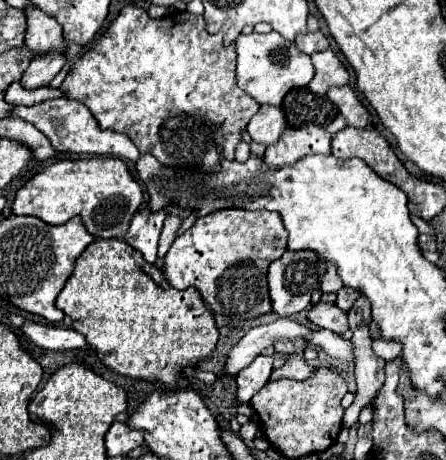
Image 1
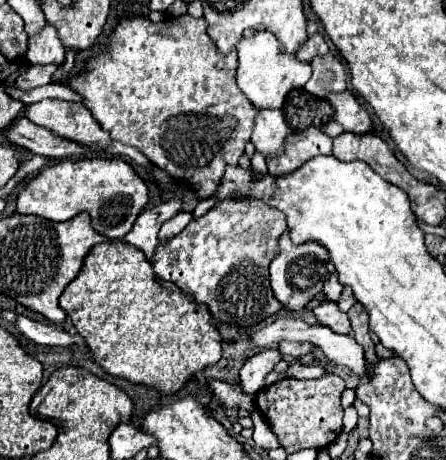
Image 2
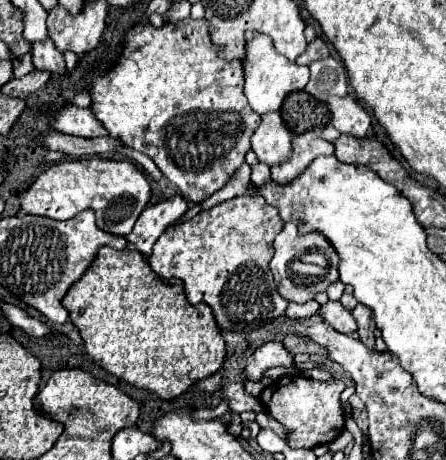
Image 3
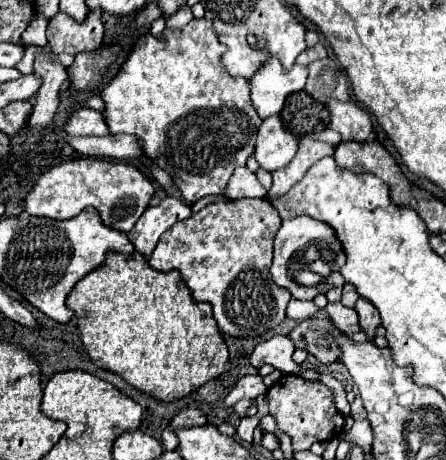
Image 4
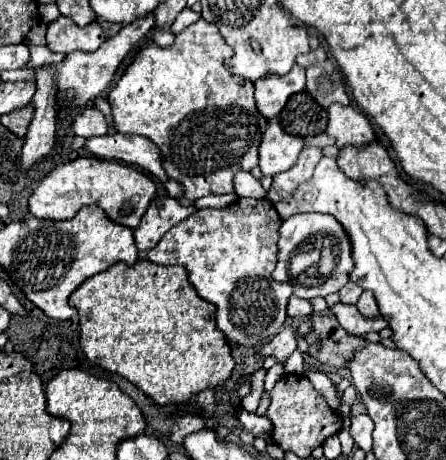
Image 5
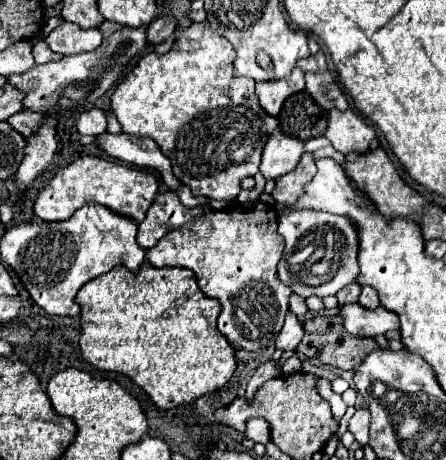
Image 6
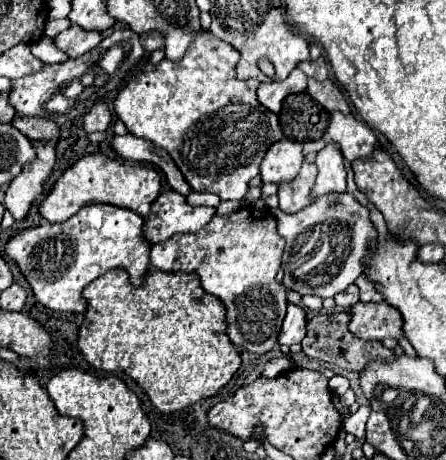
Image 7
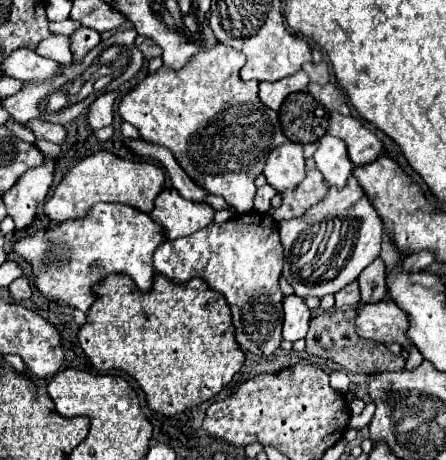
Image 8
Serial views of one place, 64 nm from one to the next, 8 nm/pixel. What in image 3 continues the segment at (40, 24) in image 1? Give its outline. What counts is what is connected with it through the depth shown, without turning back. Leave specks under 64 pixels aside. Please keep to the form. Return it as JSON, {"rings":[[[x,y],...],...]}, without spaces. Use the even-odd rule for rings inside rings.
{"rings":[[[48,38],[46,42],[32,44],[32,62],[34,62],[34,68],[50,72],[50,76],[52,76],[54,80],[66,74],[64,56],[62,56],[60,50],[54,48],[54,44],[52,44],[50,38]]]}

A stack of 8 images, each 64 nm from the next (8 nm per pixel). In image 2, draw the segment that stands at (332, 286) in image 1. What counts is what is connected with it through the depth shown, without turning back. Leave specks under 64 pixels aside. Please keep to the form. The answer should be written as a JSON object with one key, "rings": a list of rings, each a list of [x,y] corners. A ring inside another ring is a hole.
{"rings":[[[332,274],[332,276],[324,282],[324,294],[326,294],[328,300],[334,300],[334,302],[336,302],[336,300],[340,298],[342,290],[344,290],[344,286],[338,282],[338,276],[336,276],[336,274]]]}

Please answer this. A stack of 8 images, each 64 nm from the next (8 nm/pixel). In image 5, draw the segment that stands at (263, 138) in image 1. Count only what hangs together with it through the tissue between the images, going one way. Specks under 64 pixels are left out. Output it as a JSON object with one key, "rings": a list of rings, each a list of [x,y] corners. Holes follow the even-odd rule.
{"rings":[[[272,118],[264,140],[260,144],[260,170],[264,176],[276,176],[280,172],[290,170],[296,164],[296,158],[300,156],[304,148],[304,140],[290,136],[282,130],[278,118]]]}

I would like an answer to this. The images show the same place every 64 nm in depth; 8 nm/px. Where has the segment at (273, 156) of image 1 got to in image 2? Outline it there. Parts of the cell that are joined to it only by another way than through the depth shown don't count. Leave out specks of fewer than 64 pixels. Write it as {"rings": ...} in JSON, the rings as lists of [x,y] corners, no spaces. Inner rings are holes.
{"rings":[[[314,126],[302,132],[294,132],[286,140],[284,154],[268,160],[268,172],[272,176],[288,176],[310,158],[320,154],[332,154],[332,138]]]}

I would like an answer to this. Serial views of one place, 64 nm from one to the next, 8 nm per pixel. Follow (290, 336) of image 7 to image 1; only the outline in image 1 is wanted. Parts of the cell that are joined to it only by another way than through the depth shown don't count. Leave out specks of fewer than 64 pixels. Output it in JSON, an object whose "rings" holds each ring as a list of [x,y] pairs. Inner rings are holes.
{"rings":[[[260,354],[260,356],[256,356],[256,360],[252,364],[248,364],[244,370],[238,372],[238,376],[236,376],[238,404],[250,402],[250,398],[268,382],[270,372],[272,372],[272,364],[274,364],[274,356]]]}

